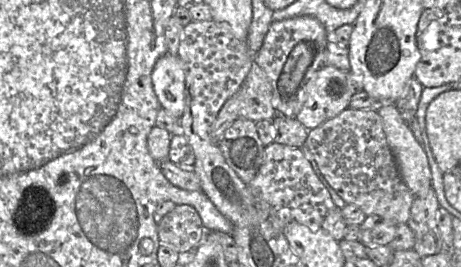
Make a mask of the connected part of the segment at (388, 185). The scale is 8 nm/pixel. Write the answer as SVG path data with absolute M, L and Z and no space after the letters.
M347 108L310 129L304 144L329 185L346 203L356 205L366 216L378 215L396 224L407 224L415 196L400 175L377 111Z

